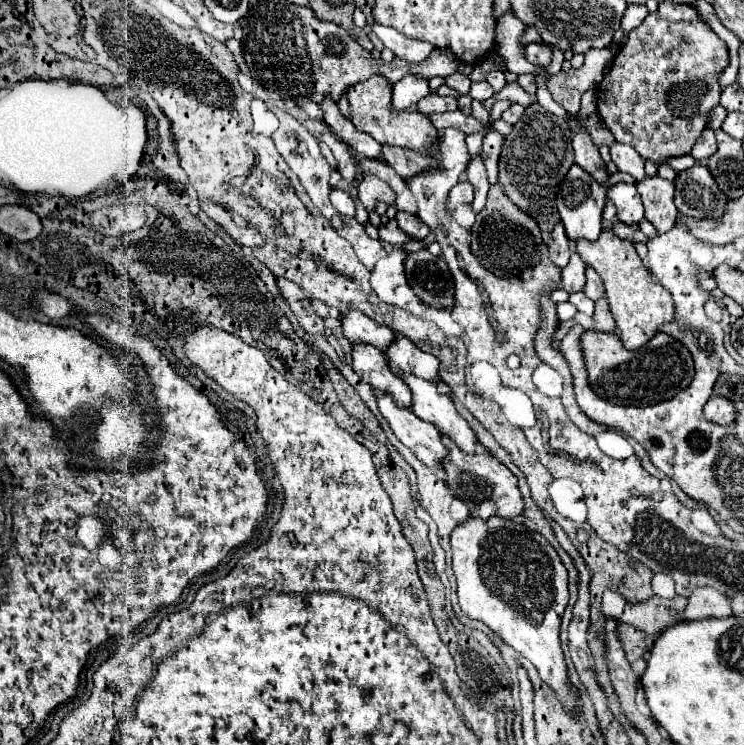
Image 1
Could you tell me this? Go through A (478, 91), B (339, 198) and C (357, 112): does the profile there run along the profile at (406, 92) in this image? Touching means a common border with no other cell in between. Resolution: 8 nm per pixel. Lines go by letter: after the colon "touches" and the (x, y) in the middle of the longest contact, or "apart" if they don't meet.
A: apart
B: apart
C: touches (390, 101)

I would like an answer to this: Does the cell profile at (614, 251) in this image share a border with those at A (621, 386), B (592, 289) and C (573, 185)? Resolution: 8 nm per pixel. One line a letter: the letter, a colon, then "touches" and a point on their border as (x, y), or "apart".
A: touches (634, 349)
B: touches (599, 277)
C: touches (587, 240)

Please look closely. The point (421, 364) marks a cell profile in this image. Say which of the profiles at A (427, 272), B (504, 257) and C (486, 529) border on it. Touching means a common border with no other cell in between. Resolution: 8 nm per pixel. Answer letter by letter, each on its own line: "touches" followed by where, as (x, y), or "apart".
A: apart
B: apart
C: apart

